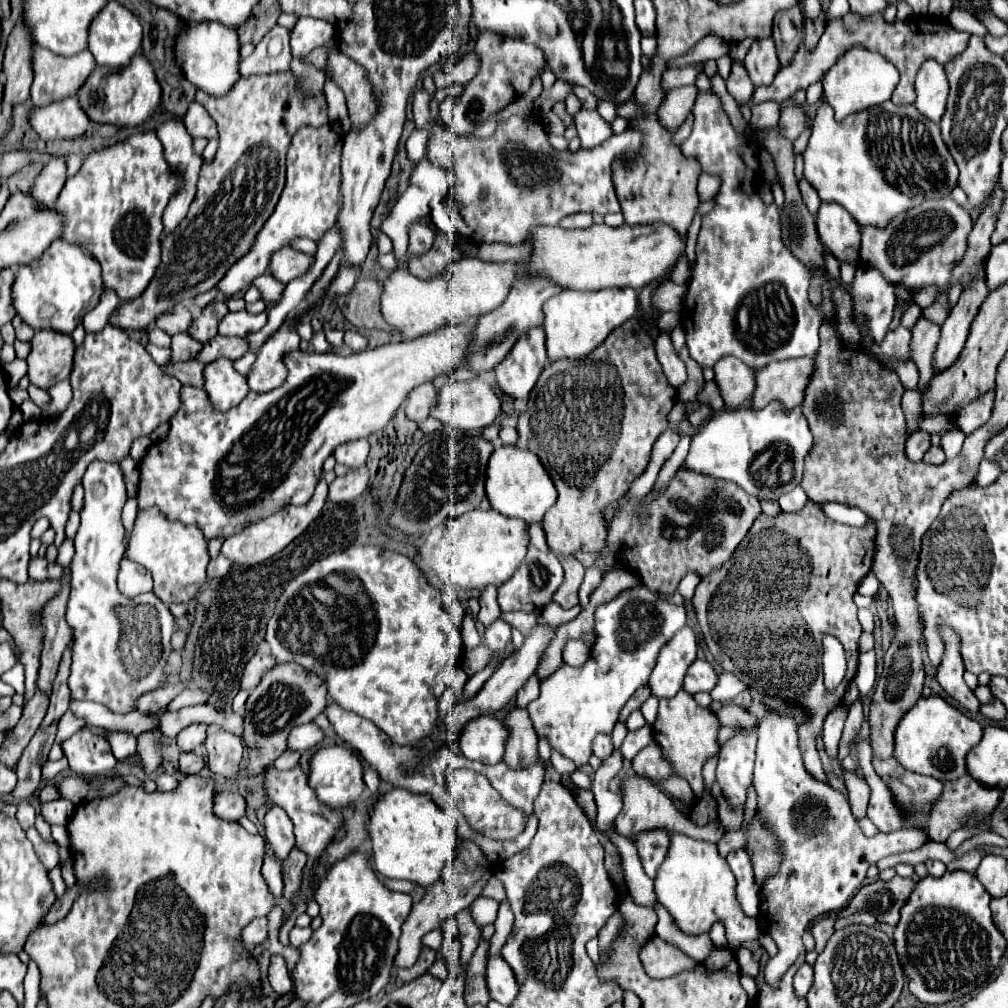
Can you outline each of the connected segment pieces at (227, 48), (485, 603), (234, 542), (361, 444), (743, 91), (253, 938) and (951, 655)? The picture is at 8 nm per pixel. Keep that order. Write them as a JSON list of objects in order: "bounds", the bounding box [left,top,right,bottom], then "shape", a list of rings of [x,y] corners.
[{"bounds":[174,23,240,97],"shape":[[[186,23],[182,27],[182,31],[178,31],[176,35],[176,43],[174,43],[174,59],[178,63],[178,69],[182,71],[182,75],[186,75],[186,79],[196,87],[206,91],[208,95],[220,97],[226,95],[230,91],[230,87],[240,79],[238,77],[238,61],[240,61],[240,53],[238,53],[240,45],[238,45],[238,35],[236,29],[230,29],[222,23]]]},{"bounds":[478,587,502,627],"shape":[[[488,587],[482,591],[480,595],[480,613],[478,613],[478,621],[488,627],[490,623],[494,623],[498,617],[502,615],[498,603],[496,603],[496,587]]]},{"bounds":[222,479,328,565],"shape":[[[322,479],[318,485],[316,485],[316,493],[312,495],[312,499],[306,503],[306,505],[300,505],[300,507],[284,507],[280,511],[276,511],[274,515],[258,521],[258,523],[252,523],[250,527],[242,529],[238,535],[232,535],[224,541],[222,545],[222,553],[234,561],[234,563],[242,563],[242,565],[256,565],[276,553],[280,553],[286,545],[290,545],[300,533],[306,531],[306,527],[320,515],[324,503],[326,503],[326,495],[328,495],[328,483]]]},{"bounds":[334,439,370,469],"shape":[[[356,439],[356,441],[338,445],[334,451],[334,457],[336,457],[336,463],[346,465],[348,469],[358,469],[358,467],[364,467],[368,449],[370,449],[368,439]]]},{"bounds":[726,59,754,103],"shape":[[[732,59],[732,71],[730,71],[730,77],[726,79],[726,89],[738,103],[748,103],[752,97],[754,85],[752,85],[742,61],[738,61],[738,59]]]},{"bounds":[242,917,268,945],"shape":[[[258,917],[254,919],[244,931],[242,931],[242,941],[246,945],[260,945],[268,939],[268,919]]]},{"bounds":[936,629,980,713],"shape":[[[940,629],[940,633],[942,633],[942,639],[946,641],[946,653],[938,667],[936,679],[942,685],[942,689],[948,695],[952,695],[962,707],[976,713],[980,707],[980,701],[974,697],[972,689],[968,689],[968,685],[962,679],[964,665],[960,659],[960,639],[952,629]]]}]

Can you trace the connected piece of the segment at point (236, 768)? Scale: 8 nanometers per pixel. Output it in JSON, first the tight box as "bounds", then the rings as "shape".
{"bounds":[206,729,244,781],"shape":[[[210,729],[206,737],[206,749],[208,749],[208,769],[214,775],[220,775],[230,781],[240,779],[244,745],[236,735]]]}

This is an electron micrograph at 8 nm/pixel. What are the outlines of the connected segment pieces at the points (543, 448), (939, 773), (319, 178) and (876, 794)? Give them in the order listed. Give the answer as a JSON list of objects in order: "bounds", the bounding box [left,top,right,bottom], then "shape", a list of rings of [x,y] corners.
[{"bounds":[518,327,676,557],"shape":[[[618,327],[618,331],[612,331],[608,337],[606,337],[606,343],[602,343],[602,347],[598,347],[598,351],[592,351],[590,355],[586,355],[586,359],[576,359],[576,361],[554,361],[550,363],[548,367],[544,367],[538,383],[534,385],[534,391],[530,393],[530,399],[528,399],[528,407],[524,413],[520,413],[518,417],[518,447],[522,449],[528,449],[528,451],[534,451],[540,459],[540,463],[544,465],[544,469],[548,471],[548,475],[552,477],[554,481],[554,487],[558,491],[558,501],[546,511],[544,515],[544,521],[542,521],[542,527],[544,527],[544,533],[546,533],[546,539],[548,539],[548,545],[550,549],[560,555],[560,557],[572,557],[574,551],[586,551],[586,553],[596,553],[600,551],[604,545],[606,545],[606,523],[602,521],[600,513],[602,509],[620,499],[630,483],[646,469],[648,461],[650,461],[650,451],[652,451],[652,445],[654,441],[658,439],[658,435],[668,429],[668,413],[670,413],[670,407],[674,407],[676,403],[676,389],[670,387],[670,383],[666,381],[666,375],[656,359],[656,351],[654,351],[654,341],[652,337],[646,333],[646,331],[640,331],[640,327]]]},{"bounds":[894,695,982,781],"shape":[[[938,695],[920,697],[894,731],[894,759],[914,773],[930,775],[942,781],[954,781],[966,773],[966,753],[980,739],[982,725],[978,721],[966,717]]]},{"bounds":[218,125,342,297],"shape":[[[304,125],[294,133],[286,157],[288,167],[286,187],[276,203],[274,213],[264,223],[262,231],[258,233],[258,239],[254,239],[254,247],[250,247],[250,251],[242,259],[238,259],[238,263],[234,263],[234,267],[230,267],[224,279],[218,283],[222,297],[242,291],[256,277],[264,275],[270,267],[270,255],[290,245],[292,239],[308,237],[318,241],[336,223],[338,211],[342,209],[340,155],[342,155],[342,137],[330,125],[320,127]]]},{"bounds":[854,739,906,833],"shape":[[[870,739],[856,741],[854,749],[858,751],[858,759],[860,759],[860,767],[864,771],[864,779],[870,785],[870,805],[868,805],[867,817],[870,817],[870,821],[884,833],[902,829],[906,825],[906,821],[902,817],[902,811],[898,811],[890,791],[886,789],[884,781],[876,775],[876,771],[872,767]]]}]

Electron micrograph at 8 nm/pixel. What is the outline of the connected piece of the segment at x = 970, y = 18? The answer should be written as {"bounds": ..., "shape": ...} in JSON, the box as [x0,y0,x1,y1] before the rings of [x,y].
{"bounds":[948,9,986,35],"shape":[[[952,9],[950,11],[950,15],[948,15],[948,23],[954,27],[954,29],[958,29],[958,31],[968,31],[968,33],[972,33],[972,35],[986,35],[986,27],[972,15],[972,13],[968,13],[968,11],[964,11],[964,9]]]}

